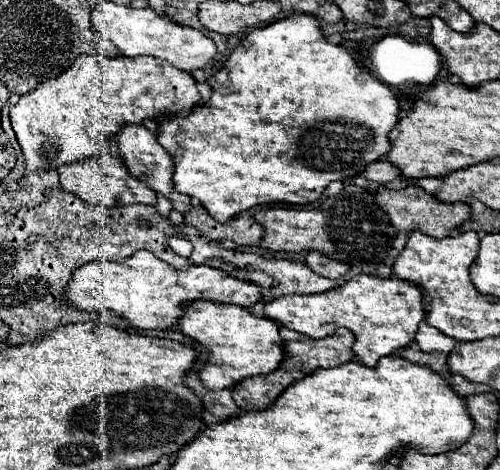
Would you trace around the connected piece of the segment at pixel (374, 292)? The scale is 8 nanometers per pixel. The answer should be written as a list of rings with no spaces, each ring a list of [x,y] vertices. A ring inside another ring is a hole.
[[[360,274],[342,287],[326,291],[326,295],[290,295],[274,299],[264,305],[264,315],[282,327],[314,339],[324,339],[334,335],[338,327],[346,327],[356,335],[354,351],[358,359],[368,367],[376,367],[380,357],[392,355],[414,341],[418,325],[424,319],[424,309],[422,293],[416,285],[395,276],[382,279]]]

